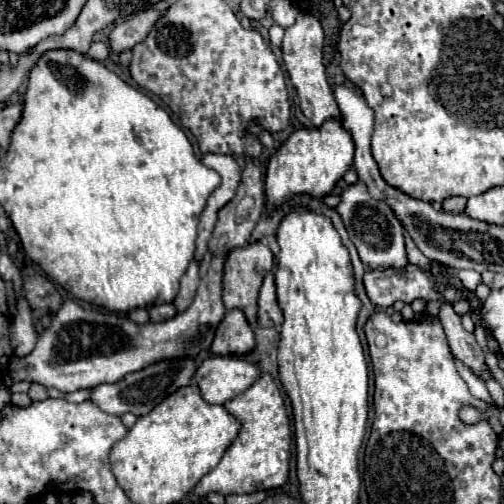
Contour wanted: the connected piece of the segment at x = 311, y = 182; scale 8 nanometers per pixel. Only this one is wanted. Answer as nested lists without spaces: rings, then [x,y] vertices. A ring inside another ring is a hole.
[[[327,119],[321,127],[297,129],[291,137],[277,149],[267,165],[265,179],[265,201],[267,211],[275,209],[273,201],[287,201],[293,193],[311,193],[315,197],[325,197],[331,193],[335,183],[353,165],[353,139],[339,119]]]

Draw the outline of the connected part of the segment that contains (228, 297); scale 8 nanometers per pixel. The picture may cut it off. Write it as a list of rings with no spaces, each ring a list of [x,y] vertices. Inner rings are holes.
[[[261,241],[247,243],[245,247],[235,247],[227,253],[225,269],[223,269],[223,303],[227,309],[241,309],[251,327],[257,327],[257,295],[263,283],[265,273],[273,267],[273,253]]]

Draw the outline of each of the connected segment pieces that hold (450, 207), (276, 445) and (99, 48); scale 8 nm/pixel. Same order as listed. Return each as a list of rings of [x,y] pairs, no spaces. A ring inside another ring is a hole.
[[[449,197],[443,201],[443,209],[449,213],[463,213],[467,205],[467,197]]]
[[[263,373],[247,391],[225,403],[241,423],[241,431],[233,445],[227,449],[215,469],[211,469],[197,485],[197,495],[217,491],[221,495],[231,493],[253,493],[283,487],[289,475],[289,449],[291,449],[291,427],[285,409],[283,395],[269,373]]]
[[[91,43],[91,47],[89,47],[87,55],[89,55],[91,59],[103,61],[103,59],[107,59],[107,55],[109,55],[109,49],[107,49],[107,45],[105,45],[105,43]]]

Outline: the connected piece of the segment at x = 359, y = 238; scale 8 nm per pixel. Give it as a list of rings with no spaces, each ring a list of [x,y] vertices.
[[[363,183],[349,185],[343,191],[337,211],[347,227],[351,241],[355,243],[355,247],[359,251],[363,265],[367,265],[369,269],[377,269],[377,271],[393,269],[397,273],[409,265],[401,223],[395,219],[395,215],[391,215],[391,207],[387,207],[387,203],[371,199],[371,195],[367,193],[367,187],[363,187]]]

